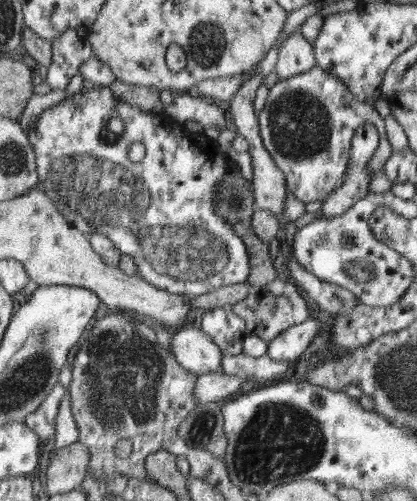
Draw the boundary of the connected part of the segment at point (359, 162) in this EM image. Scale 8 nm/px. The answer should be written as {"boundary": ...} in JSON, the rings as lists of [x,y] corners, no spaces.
{"boundary":[[[372,124],[363,125],[351,142],[351,160],[347,176],[339,189],[323,200],[318,216],[334,217],[346,213],[352,205],[368,196],[372,179],[371,160],[379,148],[379,134]]]}

